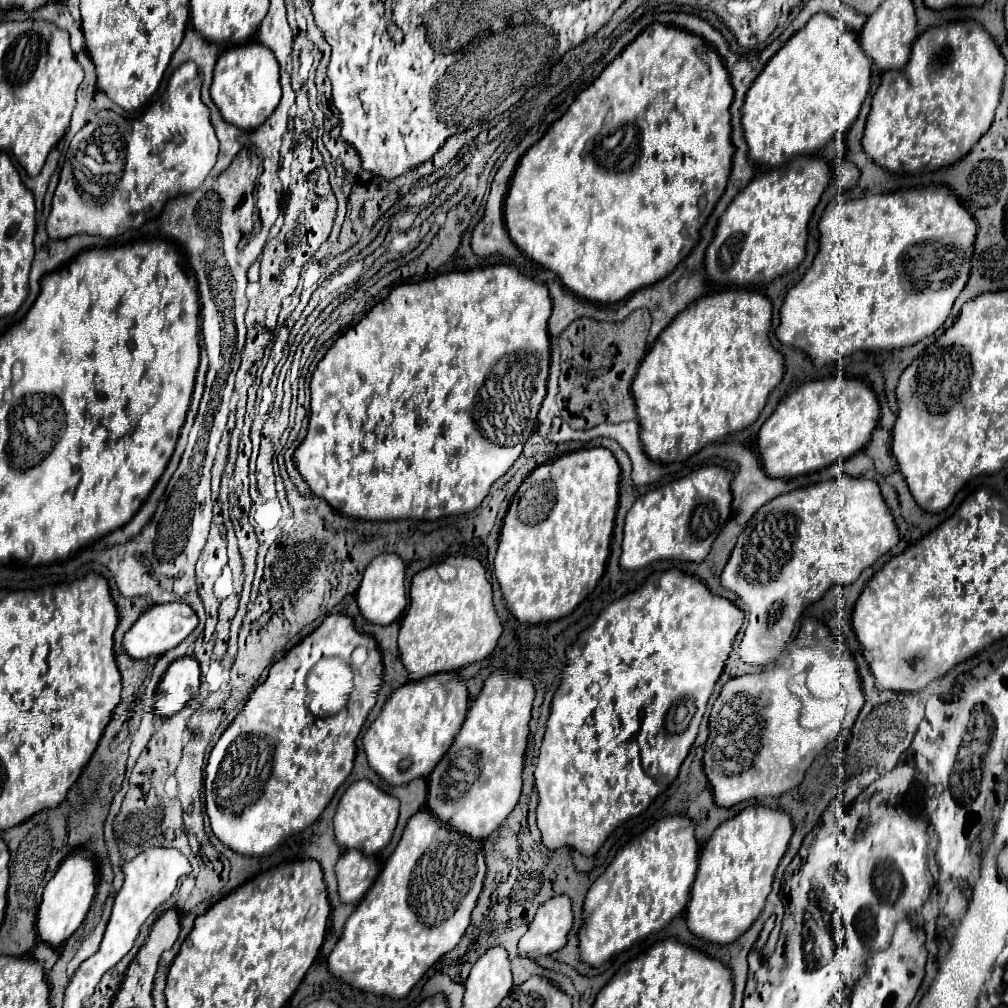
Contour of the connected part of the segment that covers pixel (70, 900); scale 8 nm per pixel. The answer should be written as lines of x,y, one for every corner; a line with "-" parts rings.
74,852
66,856
60,868
56,870
54,878
46,884
44,894
42,894
42,902
36,916
36,930
38,930
40,940
54,948
64,944
72,936
72,932
82,924
90,908
90,902
94,898
94,892
96,892
94,862
84,852

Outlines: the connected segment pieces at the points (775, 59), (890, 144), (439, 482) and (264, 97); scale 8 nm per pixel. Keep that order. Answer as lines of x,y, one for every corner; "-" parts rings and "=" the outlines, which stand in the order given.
832,14
812,16
812,20
770,58
770,62
746,92
746,100
742,104
742,128
744,140
748,144
748,158
756,164
780,166
786,162
786,158
814,154
826,146
830,138
850,128
856,120
870,90
870,74
872,62
862,52
856,34
=
974,20
950,22
926,30
912,46
912,56
904,72
886,72
874,94
872,110
864,126
864,152
880,166
896,174
938,170
956,164
972,146
990,130
994,110
1004,84
1006,60
994,44
992,36
=
494,264
466,272
450,272
424,282
398,284
386,300
376,304
356,326
346,330
318,362
310,392
310,424
304,440
294,450
292,458
296,470
308,488
324,498
334,510
362,520
438,520
450,514
466,514
480,506
490,486
506,474
506,470
520,456
526,440
536,430
536,414
546,396
546,378
550,368
550,338
546,330
552,300
548,286
524,276
514,264
=
260,42
228,48
216,62
210,96
226,122
238,126
240,130
258,128
280,102
280,72
276,58

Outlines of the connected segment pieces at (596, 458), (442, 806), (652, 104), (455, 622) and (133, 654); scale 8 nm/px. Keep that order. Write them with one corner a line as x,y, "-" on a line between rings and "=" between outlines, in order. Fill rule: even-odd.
584,448
562,454
540,464
518,488
504,516
494,574
500,582
508,610
520,622
540,624
568,616
598,584
610,554
610,540
618,508
620,466
614,454
604,448
=
492,672
480,698
470,702
468,716
454,744
428,776
426,806
450,828
482,840
492,834
514,810
522,790
522,766
528,744
528,722
534,686
522,676
=
660,22
650,24
606,66
606,70
586,90
578,94
578,98
564,112
564,116
558,118
548,128
548,132
536,144
532,144
520,158
520,164
516,166
512,184
508,188
508,196
504,200
504,220
512,242
536,264
540,264
546,270
552,270
572,294
598,304
620,302
628,298
628,294
666,278
680,264
680,260
684,260
696,246
700,238
700,228
704,226
714,204
726,188
734,154
730,142
732,98
734,88
730,84
728,70
724,68
720,54
706,40
700,40
700,36
692,36
690,32
684,32
674,26
664,26
=
468,556
448,558
448,564
458,568
456,578
450,582
438,576
436,566
424,568
410,582
410,606
398,634
400,660
410,680
480,662
494,650
502,634
502,624
492,604
492,584
486,578
484,566
=
184,602
154,604
146,612
142,612
140,618
132,624
132,628
124,634
124,640
122,640
124,652
134,660
162,656
164,652
168,652
168,650
176,648
180,642
184,642
186,636
190,636
190,632
196,628
196,624
198,624
198,618
196,618
194,610

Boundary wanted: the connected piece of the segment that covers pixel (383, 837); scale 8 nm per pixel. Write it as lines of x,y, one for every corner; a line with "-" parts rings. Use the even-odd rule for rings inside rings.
358,780
352,782
344,796
340,798
336,816
334,816
334,840
340,848
360,848
362,852
376,854
380,852
392,838
396,820
398,820
398,808
400,800
396,796
386,794
378,786
374,786
370,780

